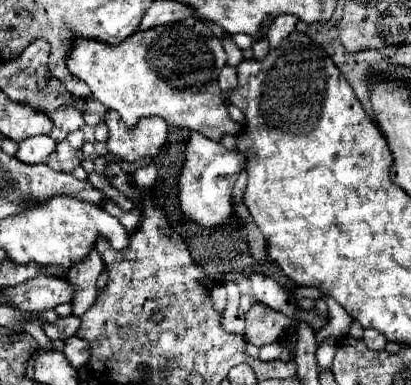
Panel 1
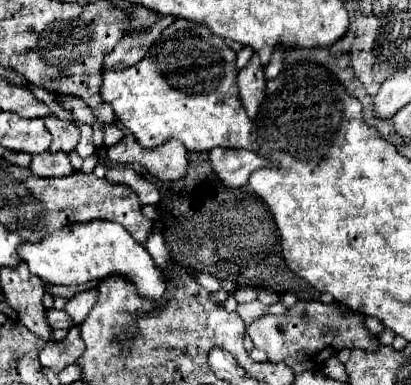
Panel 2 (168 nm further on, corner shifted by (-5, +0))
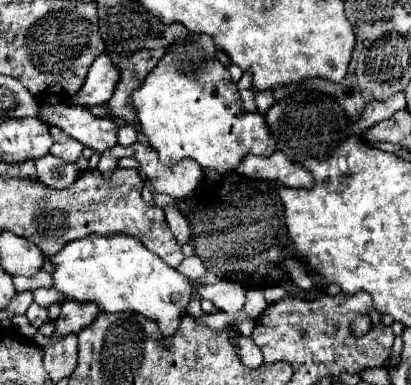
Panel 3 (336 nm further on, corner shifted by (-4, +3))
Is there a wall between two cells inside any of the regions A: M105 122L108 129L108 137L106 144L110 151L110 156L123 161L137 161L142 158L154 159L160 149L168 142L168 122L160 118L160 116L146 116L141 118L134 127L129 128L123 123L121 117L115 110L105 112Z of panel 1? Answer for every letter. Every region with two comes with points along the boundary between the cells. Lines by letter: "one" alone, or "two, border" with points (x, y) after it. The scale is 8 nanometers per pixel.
A: one

